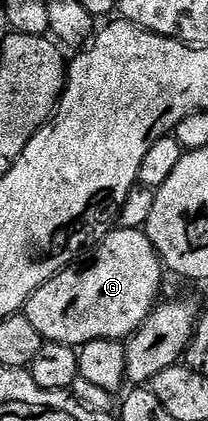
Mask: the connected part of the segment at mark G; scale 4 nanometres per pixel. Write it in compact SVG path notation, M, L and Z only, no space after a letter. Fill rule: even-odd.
M118 226L116 229L110 230L109 234L96 244L93 253L93 260L86 267L81 267L78 271L75 269L76 266L66 267L64 271L48 279L26 301L23 314L27 317L27 321L31 321L31 325L35 325L35 329L39 329L42 340L50 343L62 343L74 349L79 349L83 344L91 341L128 340L129 336L137 332L139 325L143 325L143 321L147 321L147 317L162 298L163 264L157 255L157 250L145 236L144 230L136 231Z

